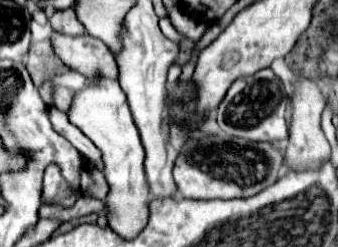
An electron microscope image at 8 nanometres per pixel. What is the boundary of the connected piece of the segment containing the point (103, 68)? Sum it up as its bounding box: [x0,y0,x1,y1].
[51,33,117,79]

